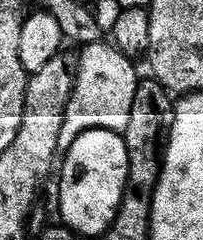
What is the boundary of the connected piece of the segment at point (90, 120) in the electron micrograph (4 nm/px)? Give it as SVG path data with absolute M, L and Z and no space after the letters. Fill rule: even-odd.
M110 43L85 46L82 58L76 65L76 76L72 81L72 92L64 109L64 125L73 131L83 129L123 128L130 111L134 92L140 84L140 76L134 70L135 62L124 53L119 53Z

